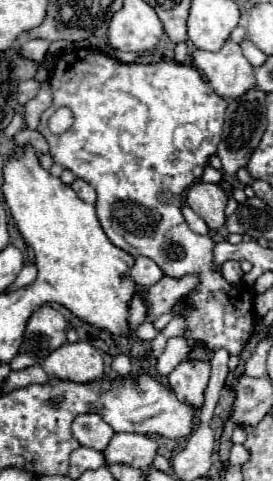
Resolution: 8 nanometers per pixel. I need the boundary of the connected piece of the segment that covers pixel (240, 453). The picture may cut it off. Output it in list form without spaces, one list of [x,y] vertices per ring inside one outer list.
[[[234,445],[230,451],[228,465],[244,465],[248,459],[250,459],[250,453],[242,445]]]

